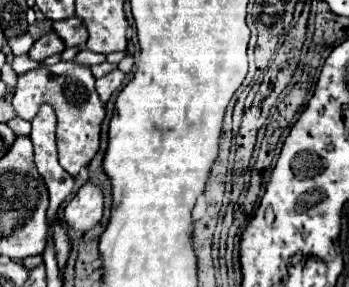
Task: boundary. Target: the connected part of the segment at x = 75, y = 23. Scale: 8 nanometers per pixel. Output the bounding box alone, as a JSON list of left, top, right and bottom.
[52,16,88,48]

